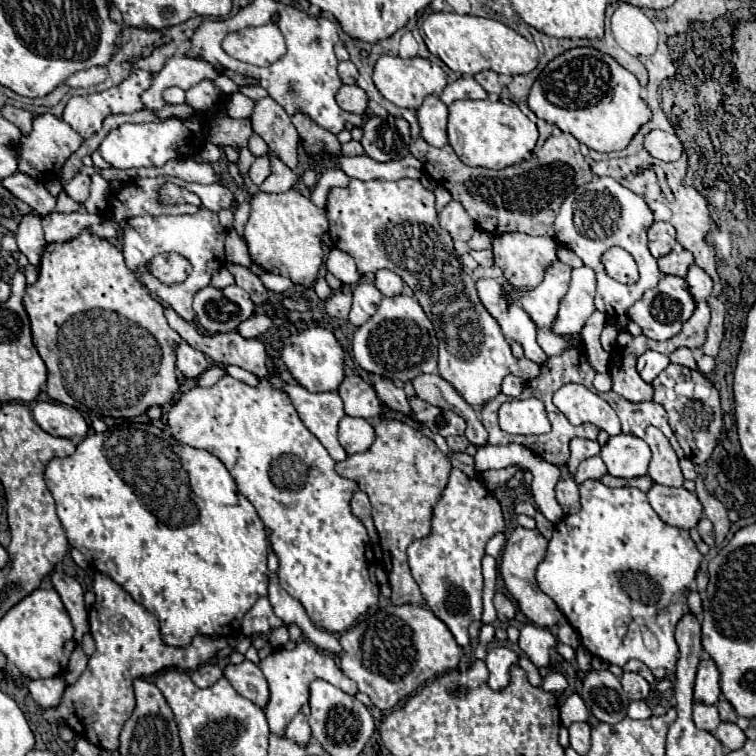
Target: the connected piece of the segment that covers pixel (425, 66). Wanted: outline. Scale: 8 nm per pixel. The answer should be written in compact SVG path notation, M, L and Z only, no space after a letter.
M382 55L376 65L374 65L374 85L376 89L394 105L398 107L406 107L406 109L418 109L424 101L426 95L440 95L442 89L446 87L446 73L442 71L442 67L438 67L434 61L430 59L422 59L422 57L412 57L412 59L402 59L402 57L390 57L390 55Z

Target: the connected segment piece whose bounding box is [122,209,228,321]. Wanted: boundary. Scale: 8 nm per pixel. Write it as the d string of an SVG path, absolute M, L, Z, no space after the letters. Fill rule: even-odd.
M200 209L194 215L130 217L126 221L124 233L122 233L122 253L124 253L124 261L126 261L128 269L138 275L140 283L144 283L152 295L156 295L162 303L170 305L186 321L192 321L194 319L194 311L192 311L194 293L198 289L210 285L212 275L224 265L224 237L226 237L226 233L228 231L220 225L218 215L208 209ZM166 251L176 251L178 255L188 259L192 265L192 271L182 281L182 287L172 287L172 285L162 283L146 267L146 263L152 261L154 255L160 255Z

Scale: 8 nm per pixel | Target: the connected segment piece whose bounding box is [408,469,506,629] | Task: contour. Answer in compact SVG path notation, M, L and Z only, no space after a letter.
M452 469L450 481L442 499L434 507L432 535L414 541L408 547L408 565L412 577L422 589L422 595L432 613L442 619L448 629L468 629L472 621L482 617L482 557L490 537L506 529L500 501L492 491L462 471Z

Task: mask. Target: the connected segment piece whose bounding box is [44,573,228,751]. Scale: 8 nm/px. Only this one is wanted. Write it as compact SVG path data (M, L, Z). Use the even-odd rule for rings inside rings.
M96 573L94 577L94 593L96 593L96 603L90 611L90 633L96 641L96 653L88 659L88 667L86 671L80 675L80 679L74 685L68 685L62 697L62 703L56 709L48 709L44 711L46 721L56 723L58 719L66 719L68 727L74 729L78 735L82 735L84 739L88 739L90 743L94 743L96 747L114 751L118 749L118 735L126 723L126 719L130 717L132 709L134 709L134 687L132 681L136 677L150 677L156 671L162 671L166 667L180 667L184 671L188 669L196 669L200 663L208 663L216 657L216 651L224 649L228 645L228 641L224 637L194 637L192 645L186 649L178 649L178 647L168 647L162 643L160 637L160 627L154 615L150 615L142 605L138 605L120 585L116 585L110 577ZM118 617L122 627L118 627L118 631L114 629L114 625L110 627L110 619Z

